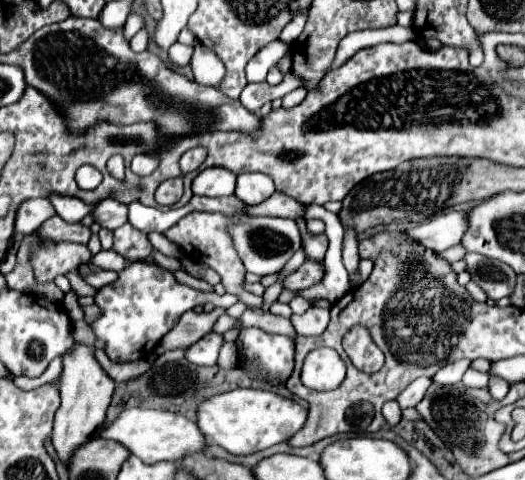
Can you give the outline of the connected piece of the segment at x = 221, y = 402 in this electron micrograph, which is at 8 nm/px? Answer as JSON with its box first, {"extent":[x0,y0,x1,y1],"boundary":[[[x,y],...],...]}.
{"extent":[197,389,307,455],"boundary":[[[235,389],[203,401],[197,409],[197,425],[207,439],[229,453],[251,455],[293,437],[305,425],[307,415],[307,409],[303,409],[297,401],[275,391]]]}

